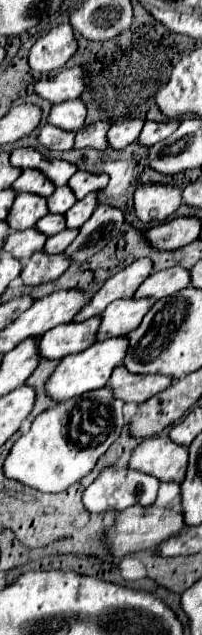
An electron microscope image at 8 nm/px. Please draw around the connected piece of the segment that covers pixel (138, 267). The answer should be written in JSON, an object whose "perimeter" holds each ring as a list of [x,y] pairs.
{"perimeter":[[[151,259],[133,261],[129,267],[115,273],[113,277],[109,277],[105,281],[105,285],[93,295],[91,303],[87,307],[83,307],[83,311],[79,311],[79,315],[75,315],[73,321],[85,321],[93,315],[101,315],[105,311],[105,307],[109,303],[113,303],[115,299],[133,297],[137,287],[151,275],[151,271],[153,271]]]}

